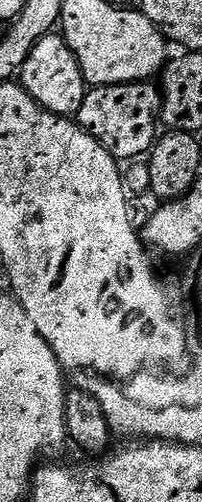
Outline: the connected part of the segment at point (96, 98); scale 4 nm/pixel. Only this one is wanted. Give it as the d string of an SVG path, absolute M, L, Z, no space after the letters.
M132 81L129 85L98 85L86 92L75 120L114 157L144 158L159 137L161 98L160 88L144 81Z

